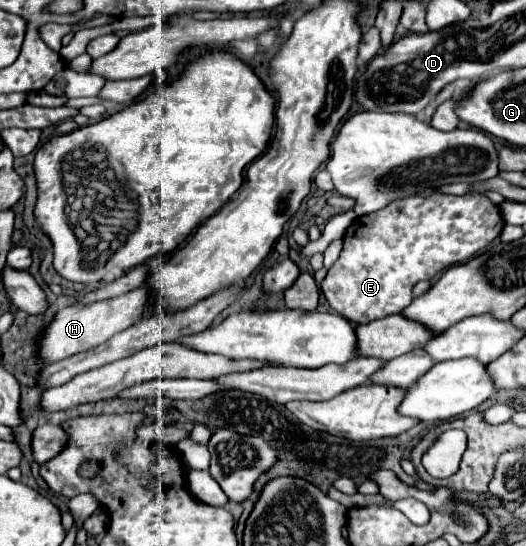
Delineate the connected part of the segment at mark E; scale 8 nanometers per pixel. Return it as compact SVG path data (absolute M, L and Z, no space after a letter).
M433 193L429 197L403 197L395 199L381 211L357 217L343 239L343 251L339 259L329 269L327 277L321 283L321 291L337 313L353 323L371 323L375 319L387 317L391 313L401 313L411 301L411 289L419 281L433 281L449 265L465 263L483 251L493 239L499 237L503 229L503 217L499 207L485 195L441 195Z

